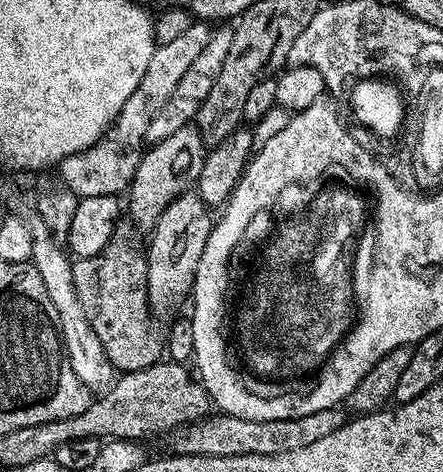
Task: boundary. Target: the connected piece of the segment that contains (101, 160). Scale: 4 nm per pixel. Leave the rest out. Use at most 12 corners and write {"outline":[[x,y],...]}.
{"outline":[[193,21],[157,45],[107,134],[59,164],[75,196],[131,185],[149,124],[211,40]]}

